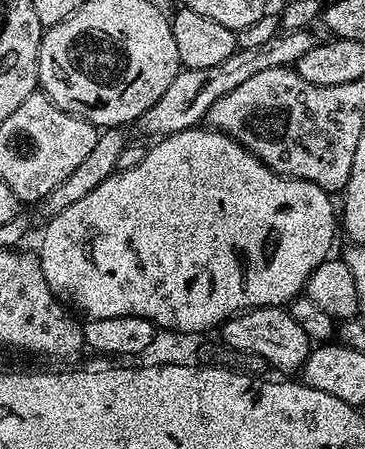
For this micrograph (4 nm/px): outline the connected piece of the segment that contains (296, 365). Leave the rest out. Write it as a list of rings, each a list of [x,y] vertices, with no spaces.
[[[251,307],[249,311],[242,311],[232,316],[222,324],[221,342],[240,353],[248,353],[263,359],[271,368],[278,371],[301,372],[306,363],[306,356],[312,350],[311,340],[307,339],[304,329],[292,321],[289,310],[280,307]]]

